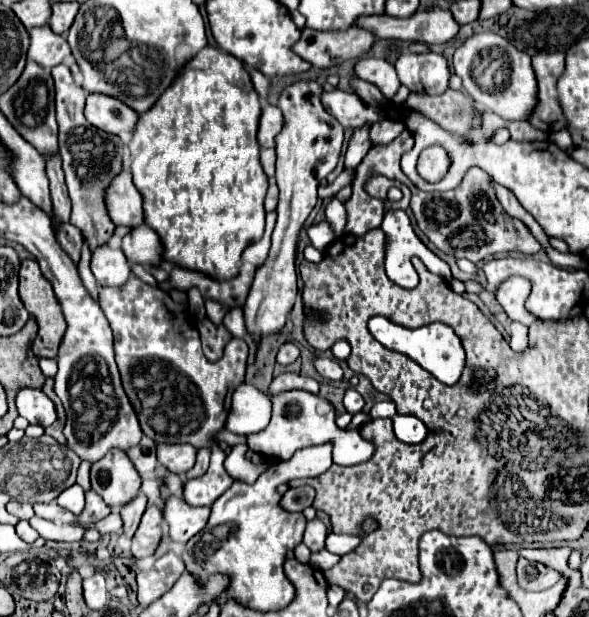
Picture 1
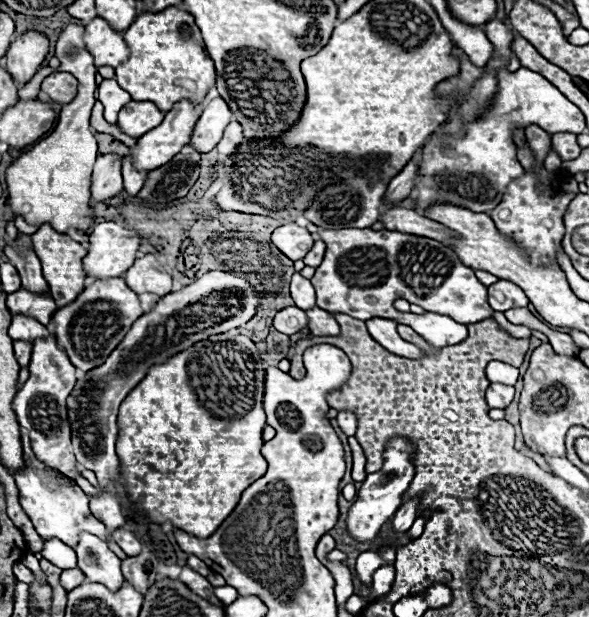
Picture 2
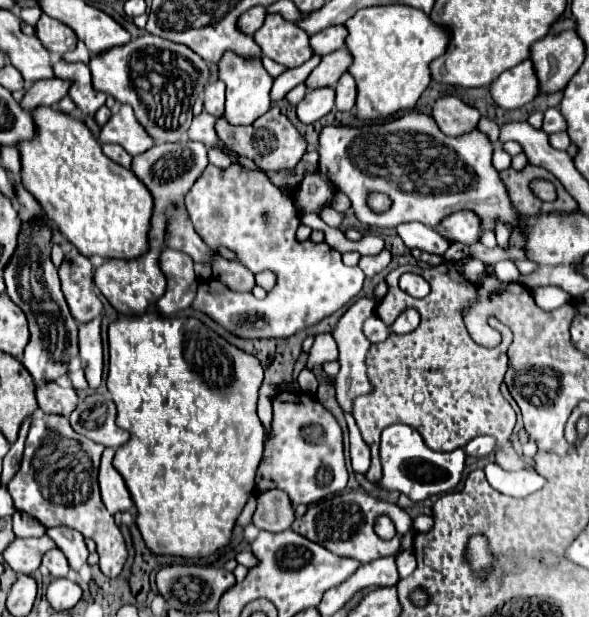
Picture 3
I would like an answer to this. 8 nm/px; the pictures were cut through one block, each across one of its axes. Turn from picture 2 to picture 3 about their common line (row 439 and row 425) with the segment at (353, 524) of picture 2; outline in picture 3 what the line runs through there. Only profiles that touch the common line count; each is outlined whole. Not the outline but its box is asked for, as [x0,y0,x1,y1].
[378,424,466,502]

